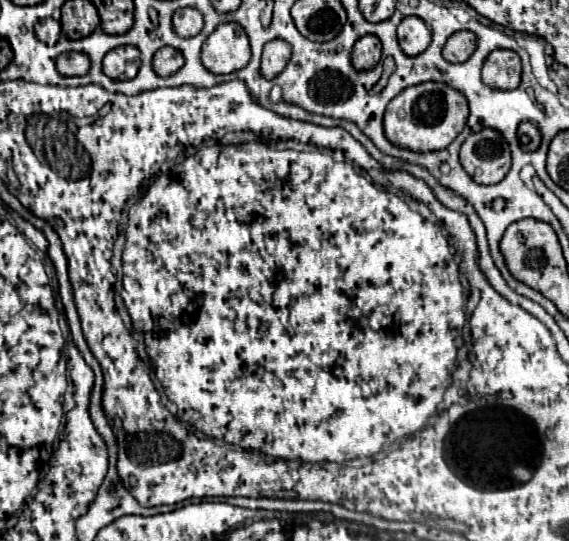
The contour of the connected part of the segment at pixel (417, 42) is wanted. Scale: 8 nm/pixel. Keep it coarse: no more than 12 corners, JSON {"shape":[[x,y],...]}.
{"shape":[[408,16],[398,26],[406,56],[418,56],[432,42],[424,20]]}

